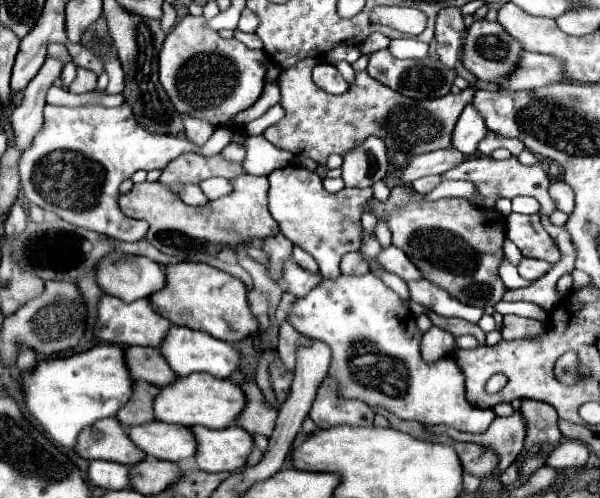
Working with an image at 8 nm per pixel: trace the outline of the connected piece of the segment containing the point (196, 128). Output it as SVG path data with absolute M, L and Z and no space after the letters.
M183 115L183 117L187 117L187 139L193 141L195 145L203 145L213 135L215 127L205 119L193 119L191 115Z

